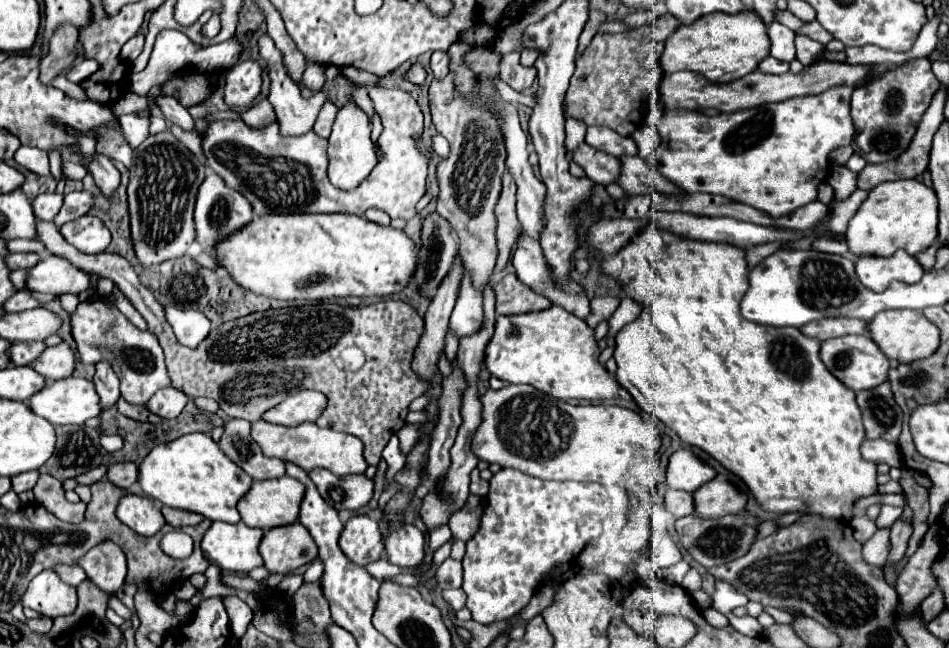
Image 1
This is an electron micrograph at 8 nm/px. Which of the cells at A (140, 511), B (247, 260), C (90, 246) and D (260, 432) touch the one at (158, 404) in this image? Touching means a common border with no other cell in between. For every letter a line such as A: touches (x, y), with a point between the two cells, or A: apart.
A: apart
B: apart
C: apart
D: apart

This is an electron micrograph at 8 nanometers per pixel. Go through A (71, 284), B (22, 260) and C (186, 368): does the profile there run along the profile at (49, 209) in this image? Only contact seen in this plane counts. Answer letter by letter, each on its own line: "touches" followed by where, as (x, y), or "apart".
A: apart
B: apart
C: touches (44, 220)

